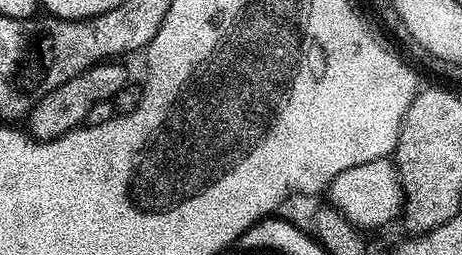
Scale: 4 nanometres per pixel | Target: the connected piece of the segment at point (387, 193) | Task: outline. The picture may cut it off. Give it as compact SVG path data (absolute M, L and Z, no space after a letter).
M377 158L376 160L368 160L368 164L356 164L356 168L344 168L344 172L340 172L330 181L329 194L329 205L343 214L353 226L357 226L366 232L376 229L377 226L388 225L397 214L399 217L404 210L402 181L398 178L397 166L390 158Z

